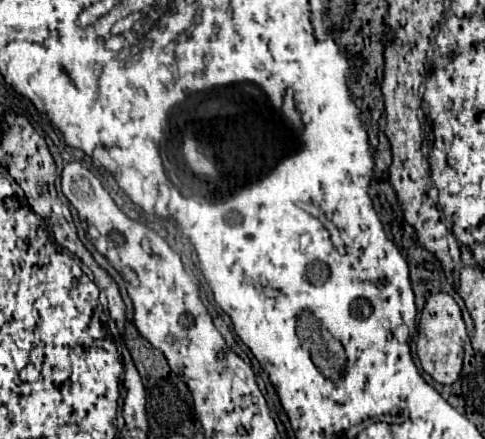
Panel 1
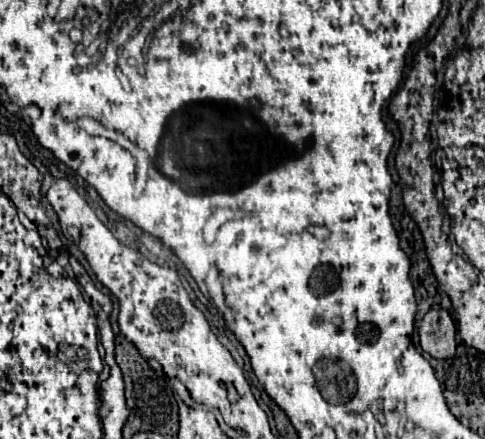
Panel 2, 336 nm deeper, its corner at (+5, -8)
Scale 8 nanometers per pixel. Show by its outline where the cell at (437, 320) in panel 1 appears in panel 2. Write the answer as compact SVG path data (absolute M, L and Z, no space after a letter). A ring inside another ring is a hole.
M430 310L420 328L420 346L426 354L430 354L436 360L448 360L456 352L456 324L448 310Z

